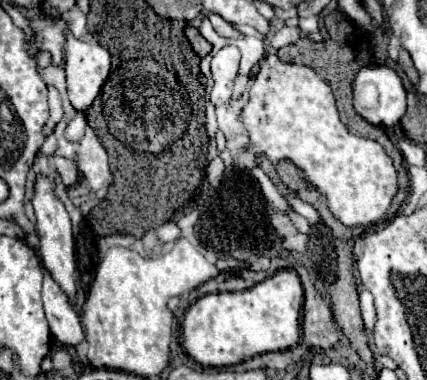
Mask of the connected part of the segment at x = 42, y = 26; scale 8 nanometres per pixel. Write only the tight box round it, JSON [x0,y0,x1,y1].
[32,20,66,64]

